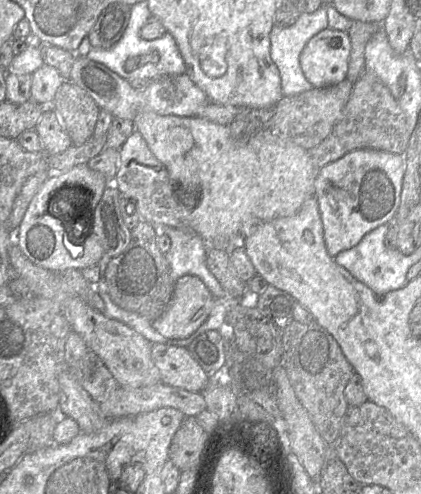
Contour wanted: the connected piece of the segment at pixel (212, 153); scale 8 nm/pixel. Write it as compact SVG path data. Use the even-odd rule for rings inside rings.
M150 110L140 111L133 123L153 155L167 169L174 185L195 192L197 205L190 212L189 228L198 234L208 247L231 253L242 246L243 241L259 225L295 215L306 200L315 196L315 180L319 170L313 165L308 151L293 142L268 133L254 134L248 142L235 142L227 125L201 117L162 116Z

